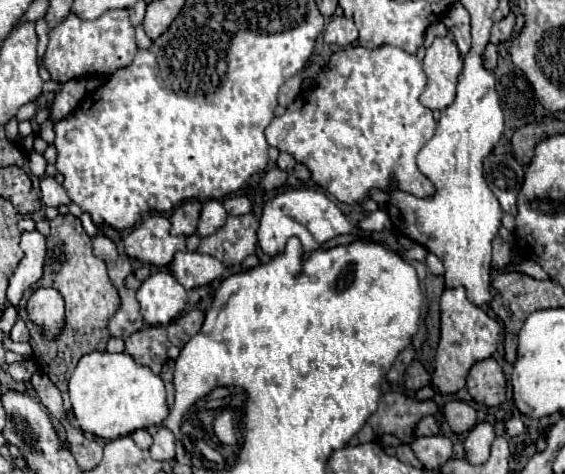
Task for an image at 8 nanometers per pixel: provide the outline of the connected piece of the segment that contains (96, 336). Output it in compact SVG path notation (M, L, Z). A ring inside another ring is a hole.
M72 214L66 216L56 216L54 220L42 220L36 224L38 232L42 232L48 240L48 254L46 254L46 262L44 262L44 274L38 280L38 284L34 284L34 288L56 288L60 294L64 294L66 300L66 328L62 330L62 334L56 340L46 340L42 336L42 330L36 326L30 326L28 322L28 330L30 330L30 346L32 346L32 358L36 364L46 364L44 372L48 374L48 378L56 384L56 388L60 392L68 390L68 378L74 370L74 366L78 364L78 360L88 354L88 352L104 352L106 350L106 342L108 342L108 320L110 316L114 316L114 312L118 310L120 298L118 298L118 290L112 286L108 272L106 272L106 264L96 258L92 254L92 238L82 230L82 224L78 218L74 218Z

